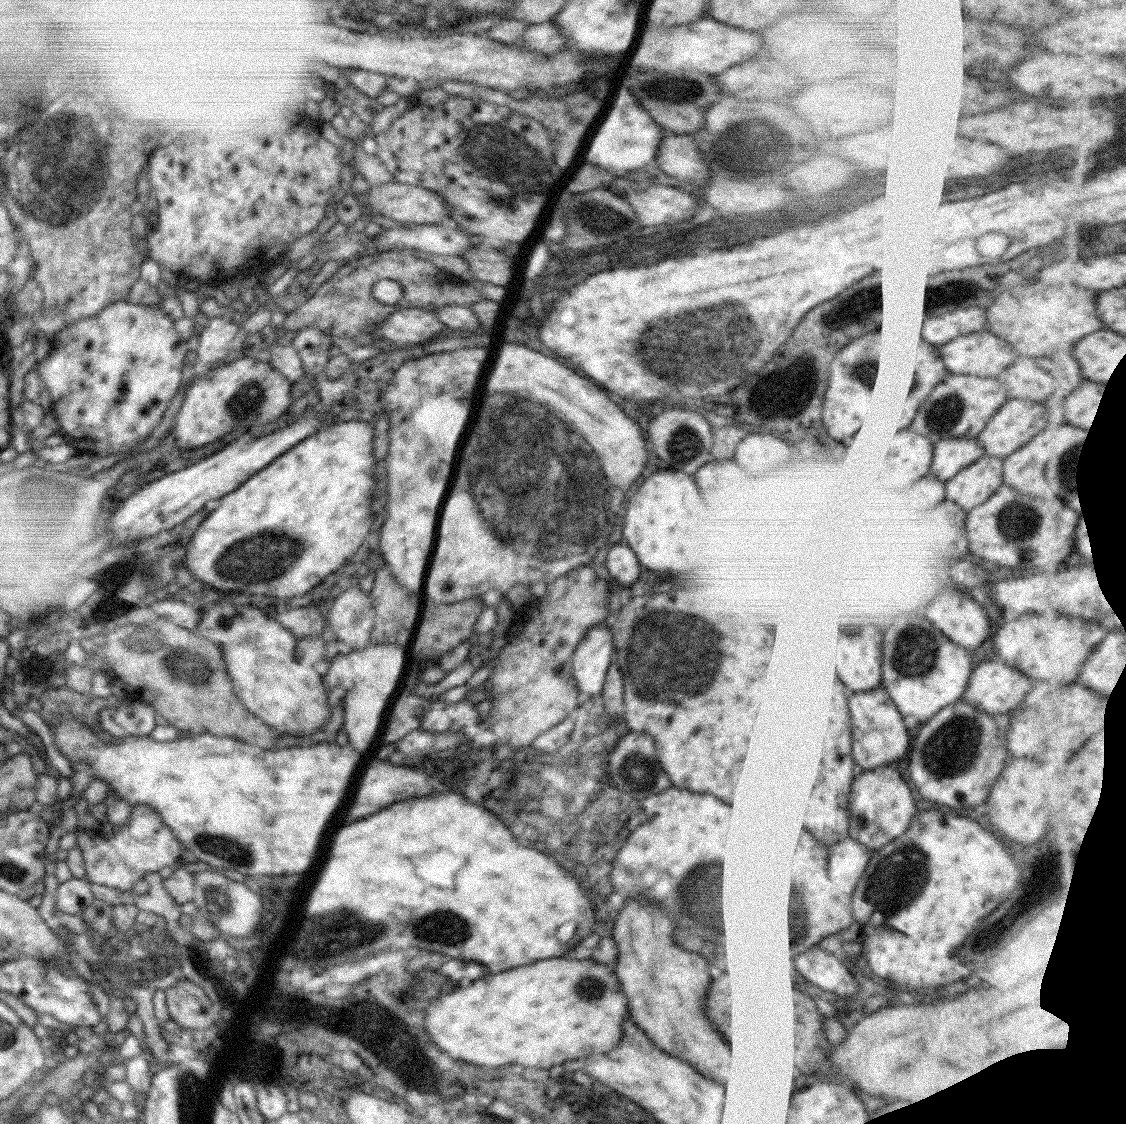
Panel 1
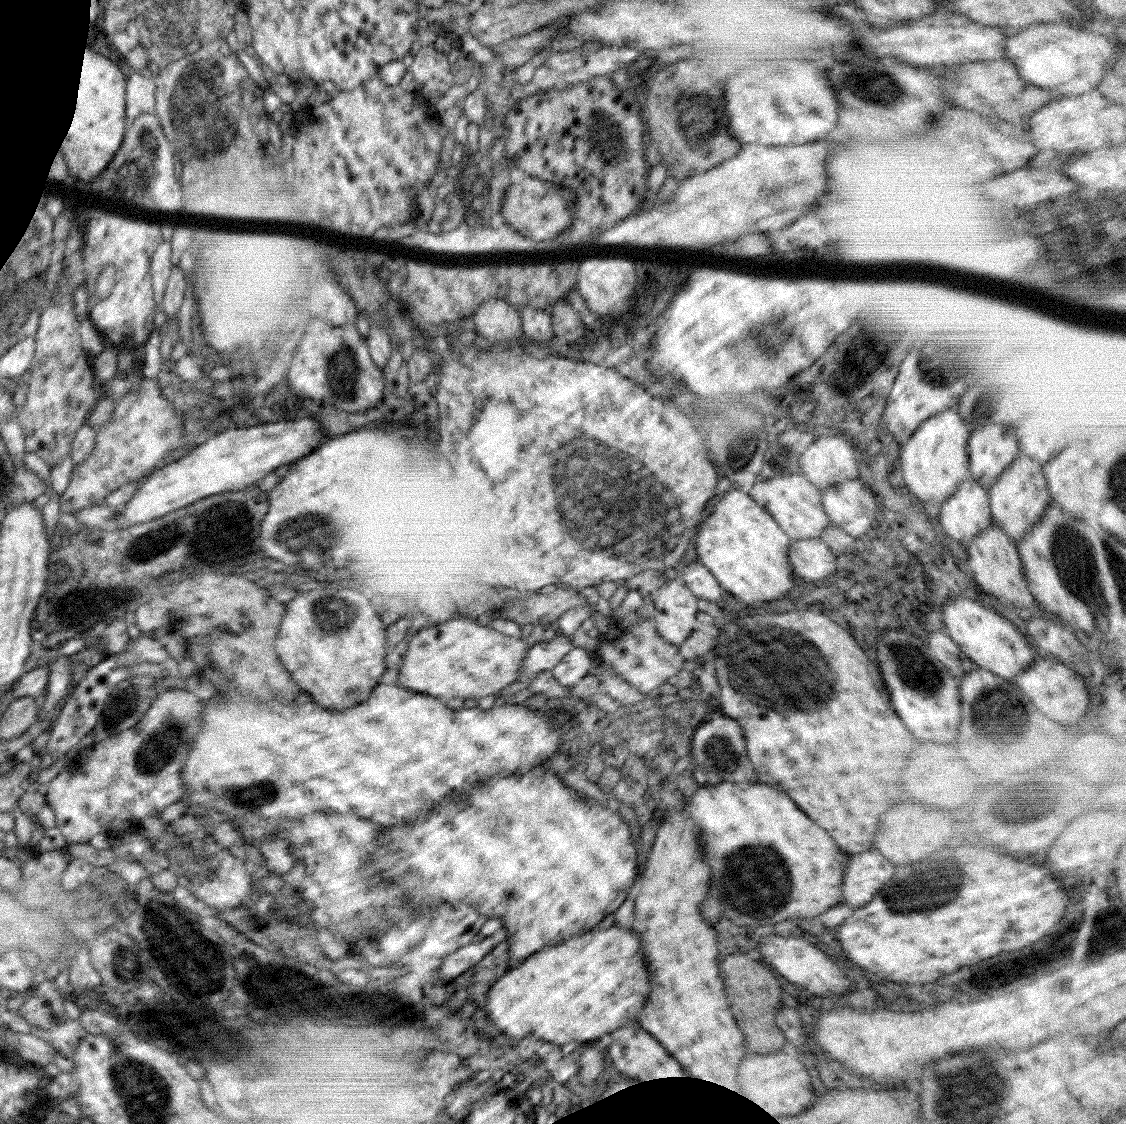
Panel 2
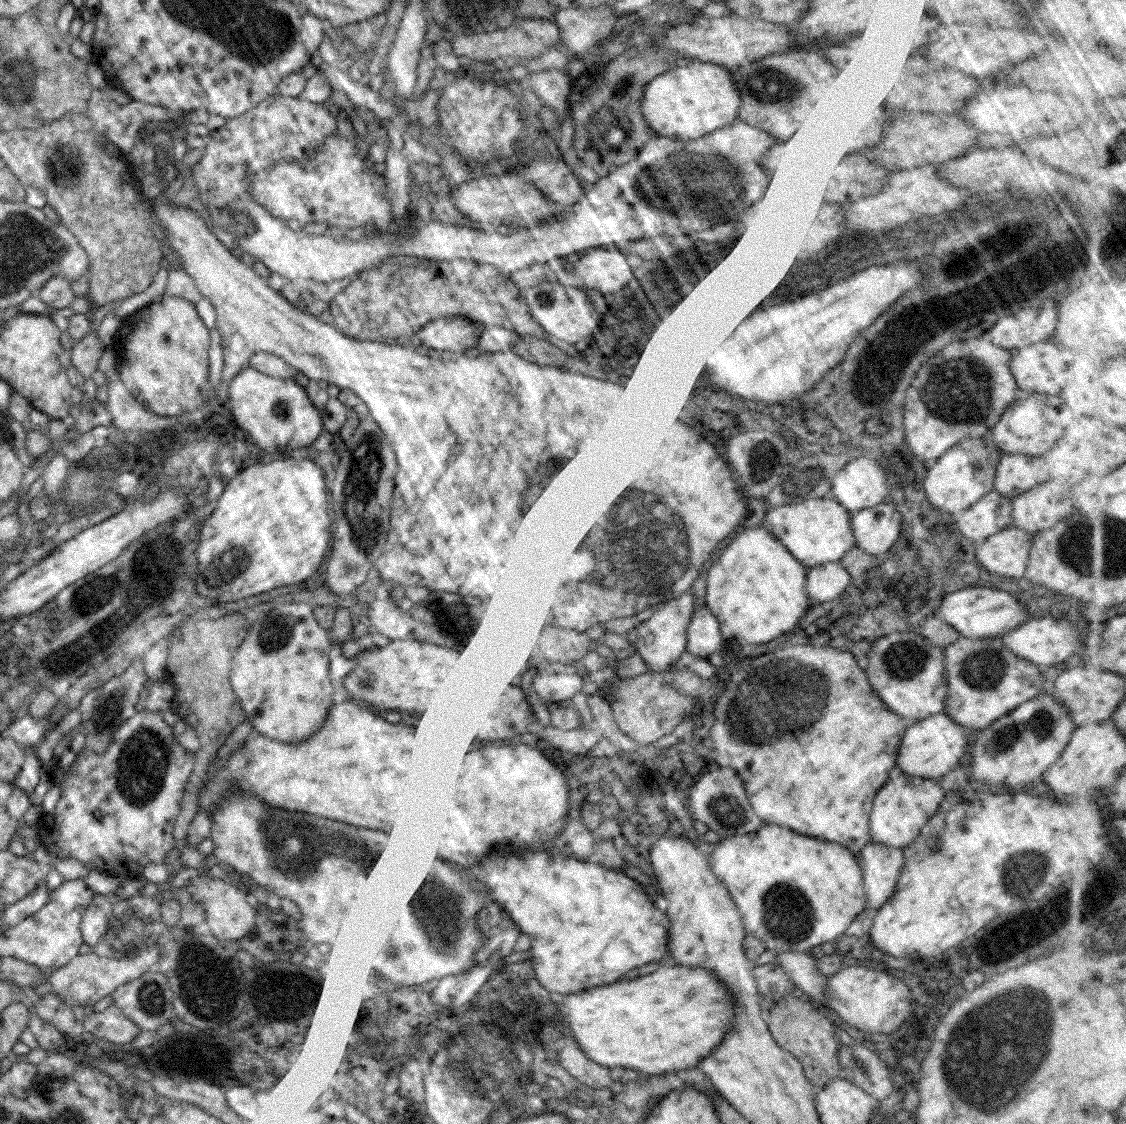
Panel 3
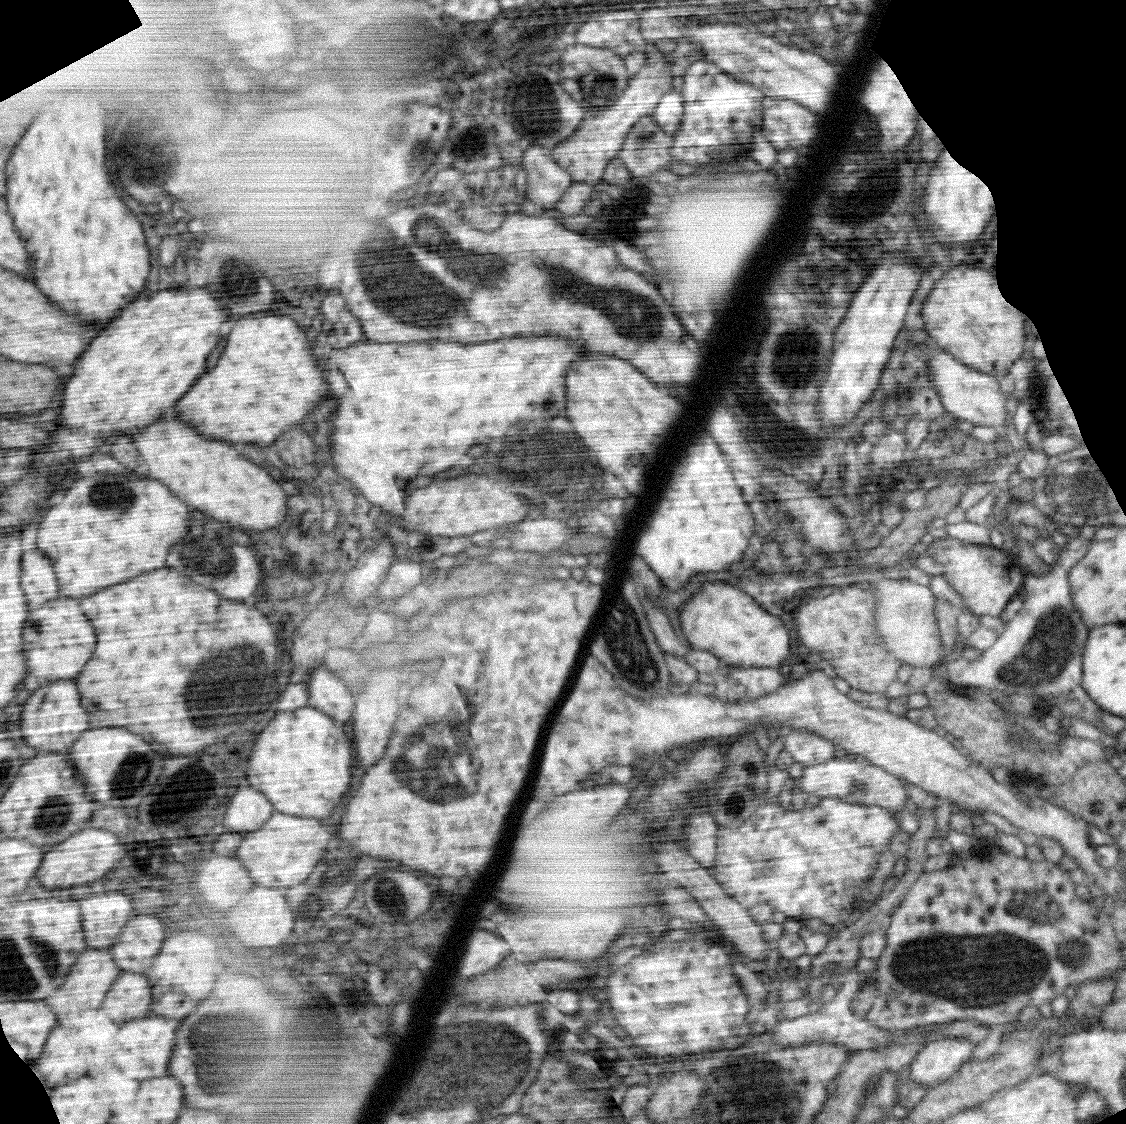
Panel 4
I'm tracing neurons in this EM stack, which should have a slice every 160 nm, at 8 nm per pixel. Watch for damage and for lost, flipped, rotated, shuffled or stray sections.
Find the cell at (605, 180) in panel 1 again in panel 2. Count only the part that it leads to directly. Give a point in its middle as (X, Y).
(682, 107)

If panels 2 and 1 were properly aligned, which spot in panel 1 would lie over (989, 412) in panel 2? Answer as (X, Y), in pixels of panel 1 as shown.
(961, 422)

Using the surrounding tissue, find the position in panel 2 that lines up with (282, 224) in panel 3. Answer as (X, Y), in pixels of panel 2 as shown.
(371, 224)

